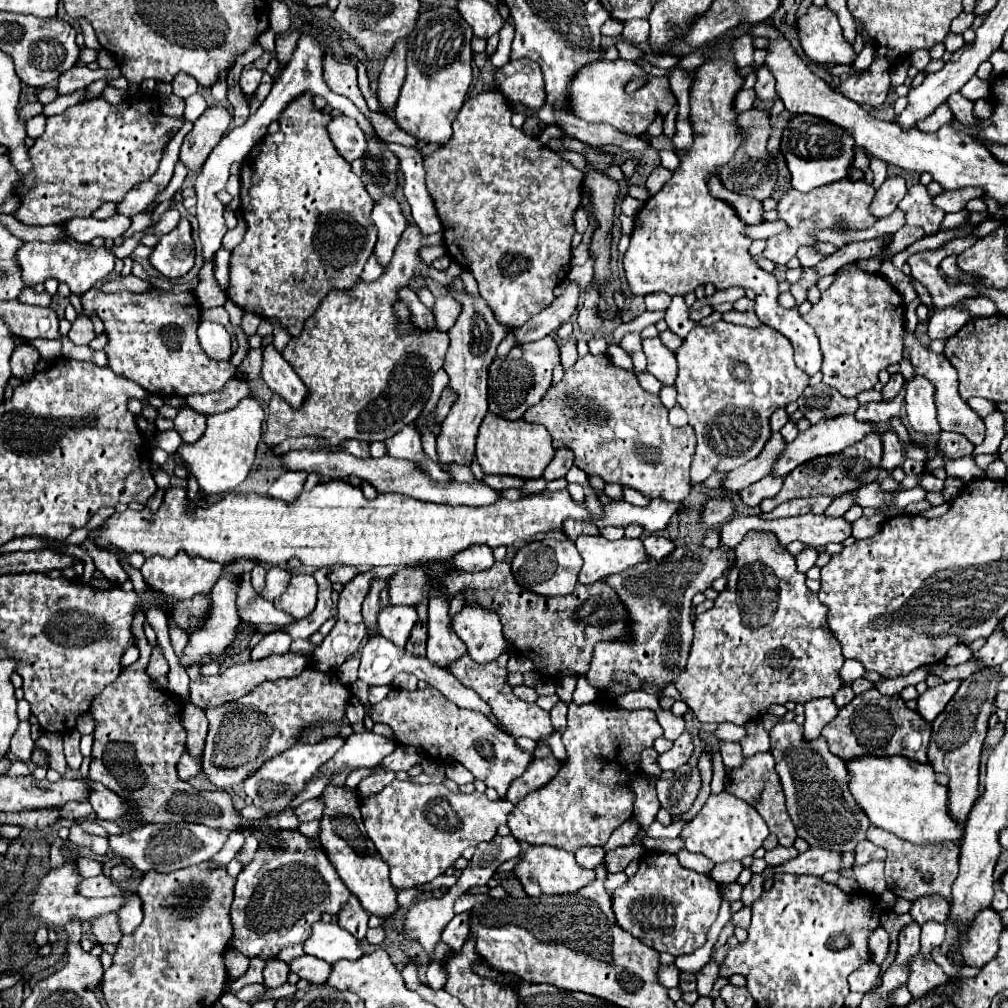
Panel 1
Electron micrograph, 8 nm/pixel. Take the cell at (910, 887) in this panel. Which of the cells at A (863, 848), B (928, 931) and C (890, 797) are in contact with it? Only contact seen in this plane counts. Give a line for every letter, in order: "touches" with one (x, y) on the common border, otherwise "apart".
A: touches (878, 846)
B: apart
C: touches (908, 840)

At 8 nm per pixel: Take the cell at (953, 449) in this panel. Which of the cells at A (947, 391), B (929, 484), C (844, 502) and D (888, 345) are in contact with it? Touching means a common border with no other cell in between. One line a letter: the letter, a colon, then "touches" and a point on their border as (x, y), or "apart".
A: touches (961, 434)
B: apart
C: apart
D: apart

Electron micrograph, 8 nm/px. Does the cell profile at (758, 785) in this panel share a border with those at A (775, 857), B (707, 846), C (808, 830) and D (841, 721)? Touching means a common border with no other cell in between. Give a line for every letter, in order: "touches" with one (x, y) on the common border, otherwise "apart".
A: touches (785, 846)
B: touches (751, 806)
C: touches (783, 793)
D: apart

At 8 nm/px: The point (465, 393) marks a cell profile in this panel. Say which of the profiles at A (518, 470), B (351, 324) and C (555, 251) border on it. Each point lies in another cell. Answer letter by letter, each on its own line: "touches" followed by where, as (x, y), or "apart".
A: touches (477, 435)
B: touches (446, 350)
C: touches (493, 313)

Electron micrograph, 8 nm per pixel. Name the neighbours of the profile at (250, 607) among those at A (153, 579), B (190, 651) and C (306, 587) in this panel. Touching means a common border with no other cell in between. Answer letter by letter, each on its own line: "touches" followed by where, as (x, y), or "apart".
A: apart
B: touches (236, 596)
C: touches (284, 610)

